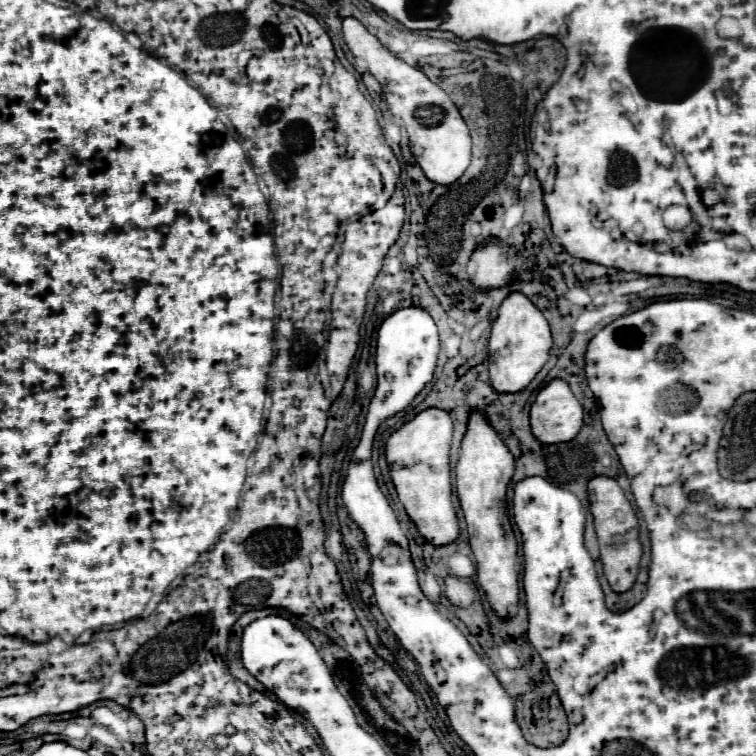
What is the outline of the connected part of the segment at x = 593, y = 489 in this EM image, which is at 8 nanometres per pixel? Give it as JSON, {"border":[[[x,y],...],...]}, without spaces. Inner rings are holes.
{"border":[[[594,477],[588,483],[590,511],[594,515],[594,527],[600,543],[600,557],[604,565],[604,575],[616,593],[628,591],[638,575],[638,563],[642,557],[642,545],[638,539],[638,517],[624,491],[612,477]]]}

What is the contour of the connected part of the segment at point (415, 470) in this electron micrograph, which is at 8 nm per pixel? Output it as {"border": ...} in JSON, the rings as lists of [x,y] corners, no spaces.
{"border":[[[424,409],[412,421],[402,425],[390,435],[386,443],[386,459],[390,465],[390,477],[398,491],[398,499],[404,505],[408,517],[414,521],[420,535],[432,545],[448,545],[458,539],[458,517],[452,505],[452,477],[450,446],[453,423],[442,409]]]}

